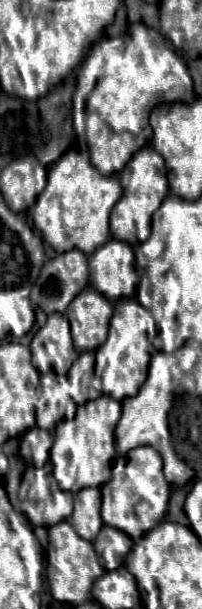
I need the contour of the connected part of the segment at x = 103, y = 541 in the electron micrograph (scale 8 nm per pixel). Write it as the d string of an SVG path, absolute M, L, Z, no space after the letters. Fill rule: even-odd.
M105 525L93 545L100 564L106 570L111 571L122 565L133 541L131 541L131 537L125 535L125 532Z

